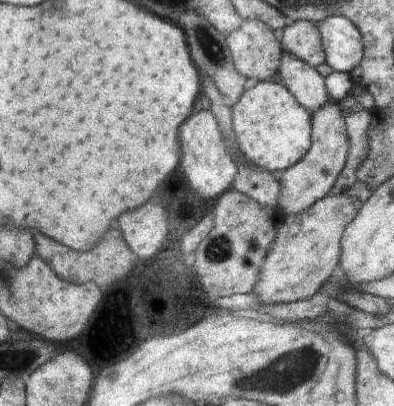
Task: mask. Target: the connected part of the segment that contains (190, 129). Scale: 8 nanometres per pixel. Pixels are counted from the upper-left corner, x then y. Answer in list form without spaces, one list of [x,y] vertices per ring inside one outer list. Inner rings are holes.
[[[211,110],[199,111],[191,115],[191,121],[183,125],[183,165],[179,165],[189,181],[189,185],[203,199],[222,196],[231,189],[231,183],[237,175],[237,165],[227,153],[226,143],[218,126],[218,118]]]

